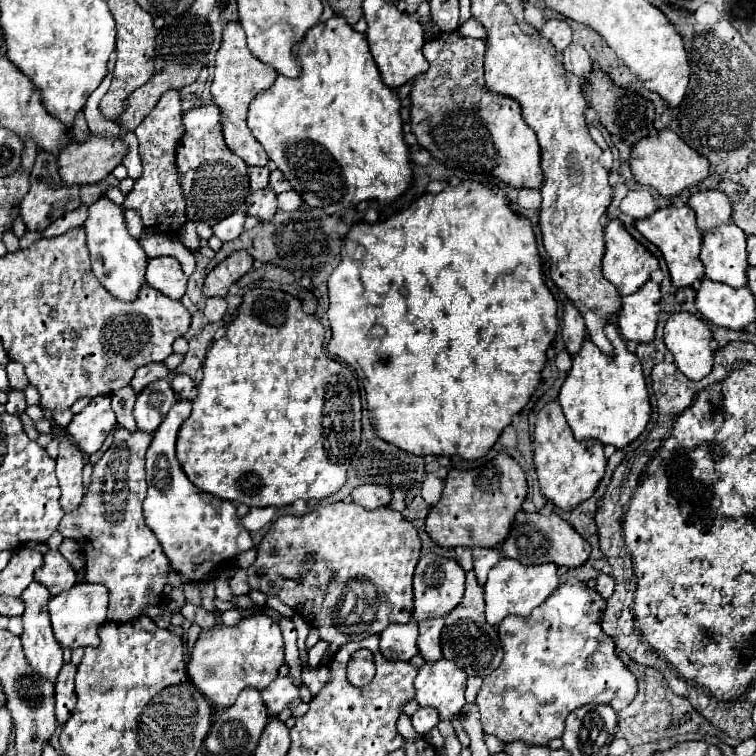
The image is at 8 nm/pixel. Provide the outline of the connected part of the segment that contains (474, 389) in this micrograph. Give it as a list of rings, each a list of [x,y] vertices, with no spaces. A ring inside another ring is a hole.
[[[463,180],[457,186],[447,186],[439,194],[427,192],[421,198],[417,198],[409,208],[375,224],[353,224],[341,246],[341,262],[329,276],[327,316],[333,330],[327,350],[333,358],[354,368],[353,371],[361,378],[361,384],[367,394],[369,418],[377,436],[415,456],[459,454],[465,460],[477,460],[485,456],[487,450],[499,438],[501,430],[507,424],[511,424],[511,416],[515,412],[521,412],[523,406],[529,402],[533,390],[541,382],[545,352],[553,342],[559,324],[557,302],[543,282],[537,240],[529,218],[515,214],[503,194],[493,192],[489,186],[473,180]]]

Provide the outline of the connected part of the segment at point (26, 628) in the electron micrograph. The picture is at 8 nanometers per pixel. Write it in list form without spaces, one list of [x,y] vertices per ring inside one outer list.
[[[33,582],[33,584],[29,584],[25,588],[25,592],[21,594],[21,600],[25,602],[21,640],[23,640],[23,650],[25,650],[25,656],[27,656],[27,662],[29,662],[31,670],[35,674],[39,674],[41,678],[45,678],[47,682],[55,684],[57,682],[57,674],[59,674],[59,670],[63,666],[63,650],[61,650],[61,646],[57,646],[57,642],[53,638],[53,630],[49,626],[49,612],[45,610],[49,598],[51,598],[51,594],[39,582]]]

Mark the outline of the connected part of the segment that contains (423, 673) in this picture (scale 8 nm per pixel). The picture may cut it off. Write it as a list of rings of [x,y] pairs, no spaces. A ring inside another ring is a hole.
[[[447,658],[425,662],[415,676],[419,706],[435,706],[443,720],[451,720],[465,704],[467,674]]]

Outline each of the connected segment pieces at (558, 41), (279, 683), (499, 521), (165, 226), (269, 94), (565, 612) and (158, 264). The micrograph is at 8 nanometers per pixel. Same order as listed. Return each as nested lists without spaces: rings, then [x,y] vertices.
[[[547,20],[541,34],[561,52],[571,44],[571,26],[565,20]]]
[[[277,676],[275,682],[261,692],[261,698],[271,714],[279,714],[283,708],[293,708],[301,702],[299,690],[289,676]]]
[[[499,452],[489,464],[471,470],[451,468],[445,478],[441,500],[431,506],[425,526],[435,544],[455,546],[499,546],[509,534],[509,526],[527,494],[527,482],[521,466]]]
[[[169,90],[161,96],[161,102],[153,108],[153,114],[145,118],[135,134],[139,140],[139,158],[143,162],[143,174],[139,180],[135,180],[133,190],[125,196],[123,208],[125,210],[137,210],[141,214],[141,220],[145,226],[153,226],[163,230],[165,234],[175,234],[179,226],[187,220],[185,218],[185,198],[181,194],[181,186],[175,172],[175,146],[185,132],[181,124],[181,100],[177,90]]]
[[[335,14],[325,24],[309,28],[307,36],[293,48],[293,54],[301,64],[301,74],[297,78],[277,74],[273,86],[253,98],[247,112],[251,134],[265,148],[275,168],[291,182],[291,188],[301,194],[305,204],[323,208],[325,214],[335,214],[361,200],[393,202],[411,184],[411,162],[401,134],[399,98],[383,84],[365,34],[355,32],[345,16]]]
[[[567,578],[563,584],[557,586],[557,590],[553,590],[553,594],[533,610],[531,616],[527,618],[519,616],[508,616],[498,626],[497,633],[501,638],[501,644],[503,644],[503,662],[497,670],[493,670],[493,674],[485,676],[483,680],[483,686],[477,694],[477,706],[481,710],[481,722],[483,722],[483,730],[485,734],[493,734],[497,736],[499,740],[503,742],[513,742],[513,740],[525,740],[525,742],[531,742],[531,744],[549,744],[553,738],[561,738],[563,734],[563,724],[565,724],[565,718],[579,706],[585,706],[585,704],[609,704],[613,698],[619,698],[619,700],[633,700],[635,694],[637,694],[637,680],[635,676],[627,670],[627,666],[619,660],[619,656],[615,654],[615,644],[613,640],[601,630],[601,616],[603,616],[603,610],[605,610],[605,600],[601,598],[601,594],[597,594],[593,588],[589,588],[585,582],[581,580],[575,580],[575,578]]]
[[[159,256],[151,258],[147,266],[147,282],[155,290],[163,292],[165,296],[179,300],[185,294],[187,288],[187,278],[181,270],[181,264],[173,256]]]

